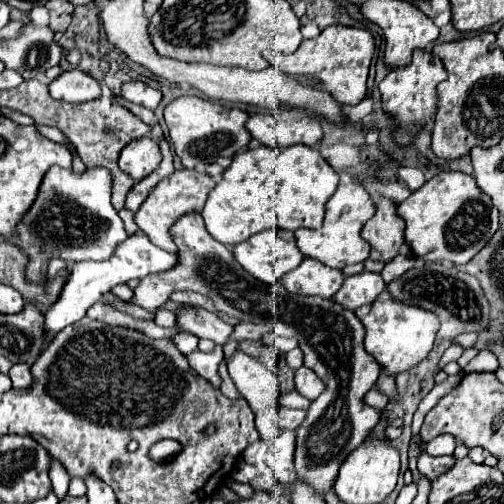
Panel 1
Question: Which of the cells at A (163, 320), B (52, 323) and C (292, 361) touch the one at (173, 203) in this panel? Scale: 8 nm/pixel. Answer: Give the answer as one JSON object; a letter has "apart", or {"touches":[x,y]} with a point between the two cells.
{"A":"apart","B":{"touches":[155,244]},"C":"apart"}

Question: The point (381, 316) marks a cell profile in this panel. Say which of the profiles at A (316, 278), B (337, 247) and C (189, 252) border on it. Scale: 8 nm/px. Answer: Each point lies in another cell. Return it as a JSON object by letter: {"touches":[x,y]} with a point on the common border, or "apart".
{"A":"apart","B":"apart","C":{"touches":[364,345]}}

